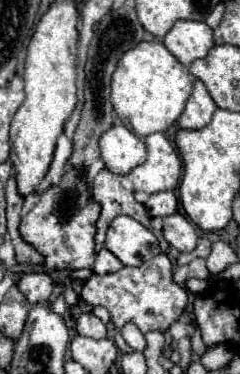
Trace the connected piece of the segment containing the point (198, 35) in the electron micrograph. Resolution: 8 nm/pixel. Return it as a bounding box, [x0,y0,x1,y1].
[163,20,213,66]

